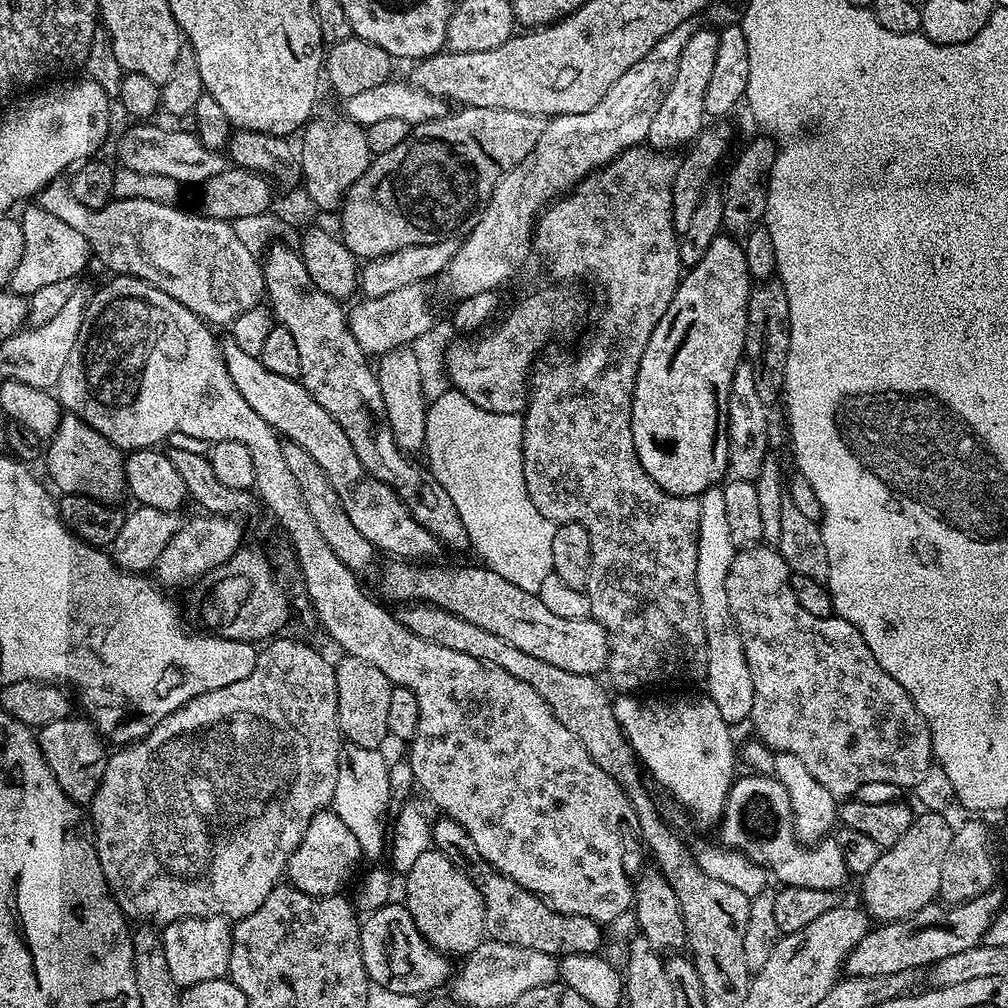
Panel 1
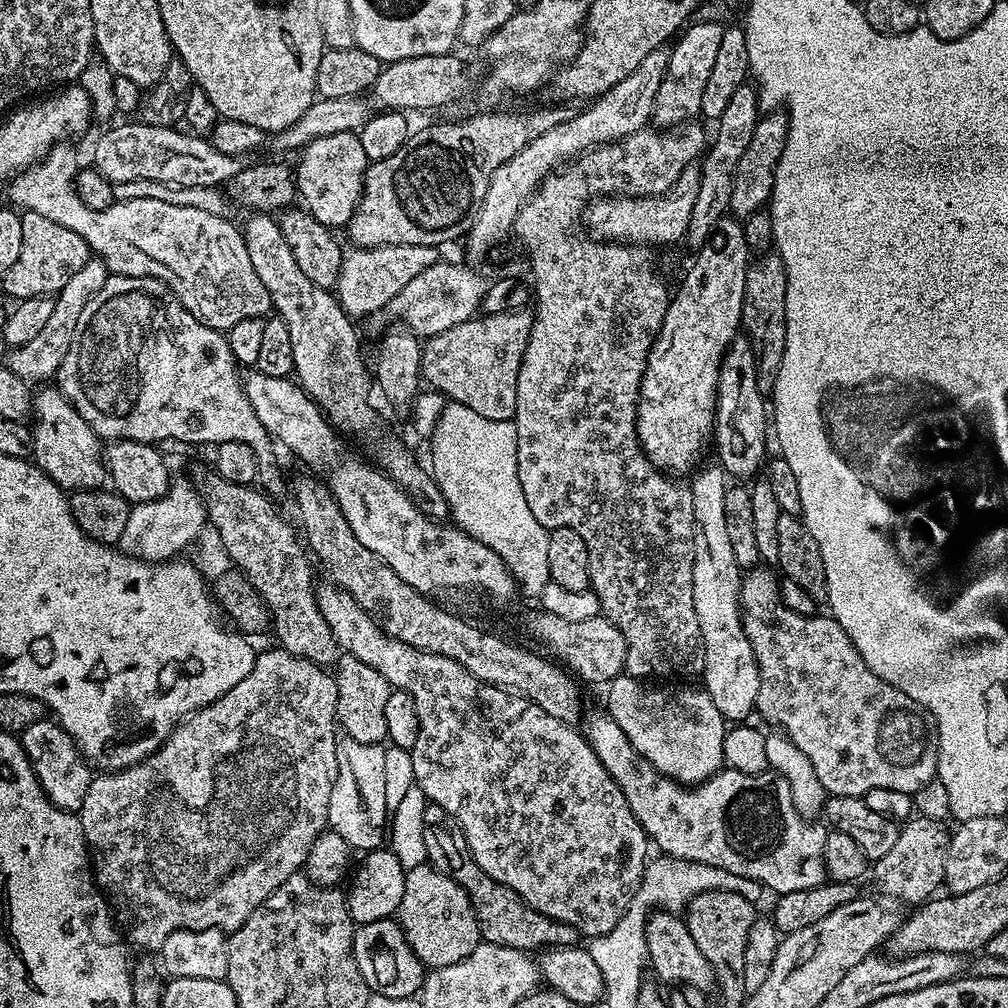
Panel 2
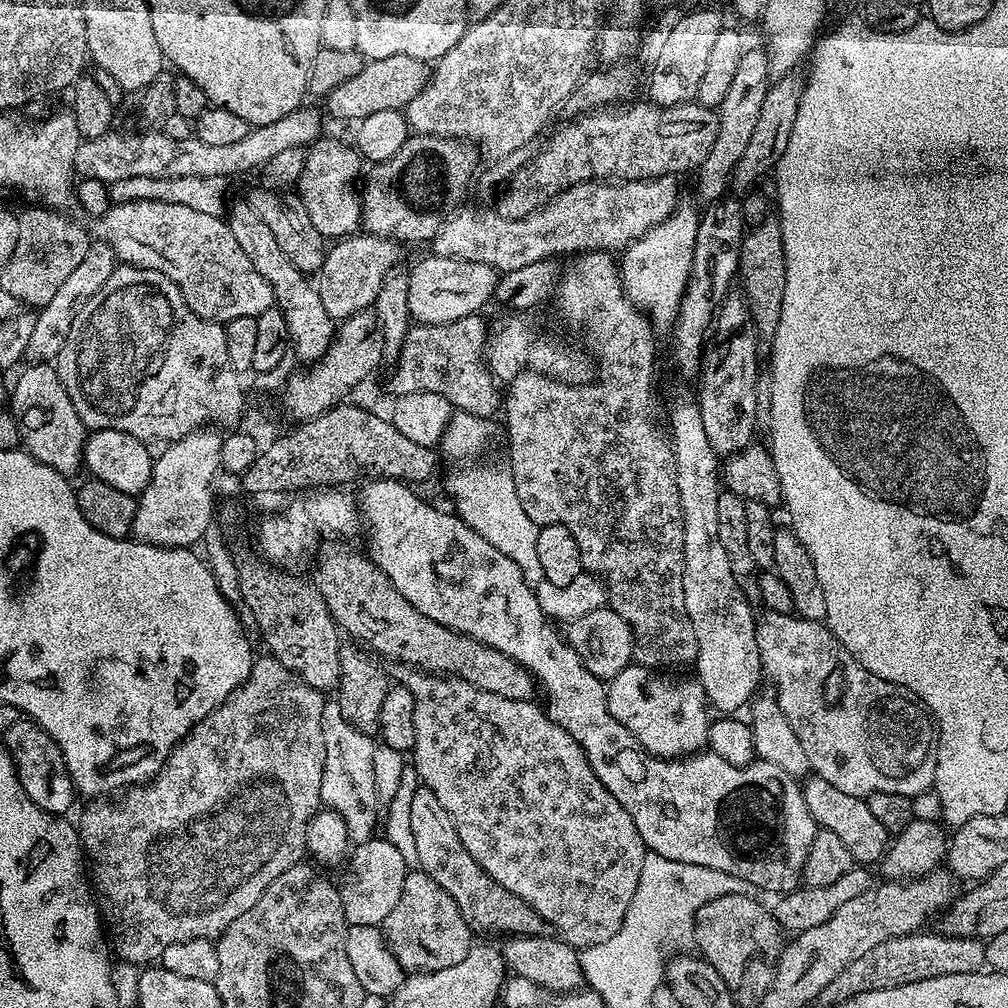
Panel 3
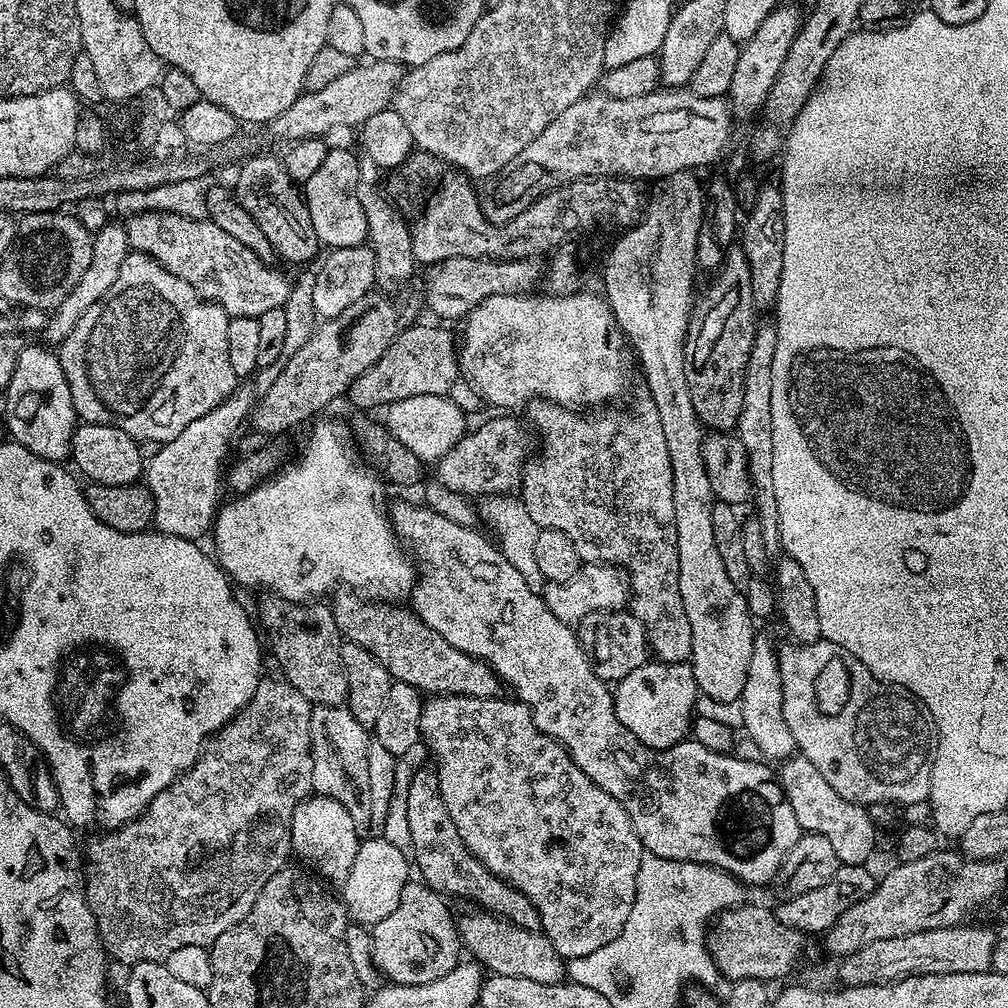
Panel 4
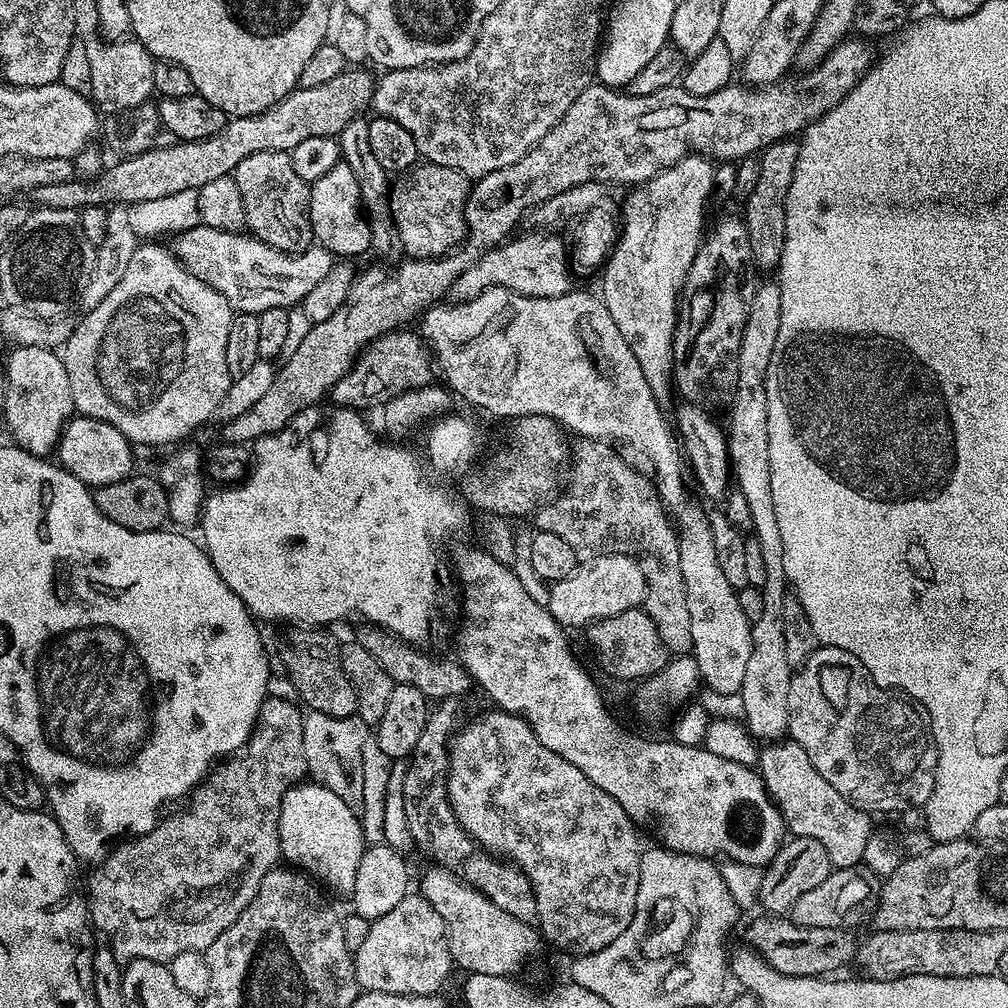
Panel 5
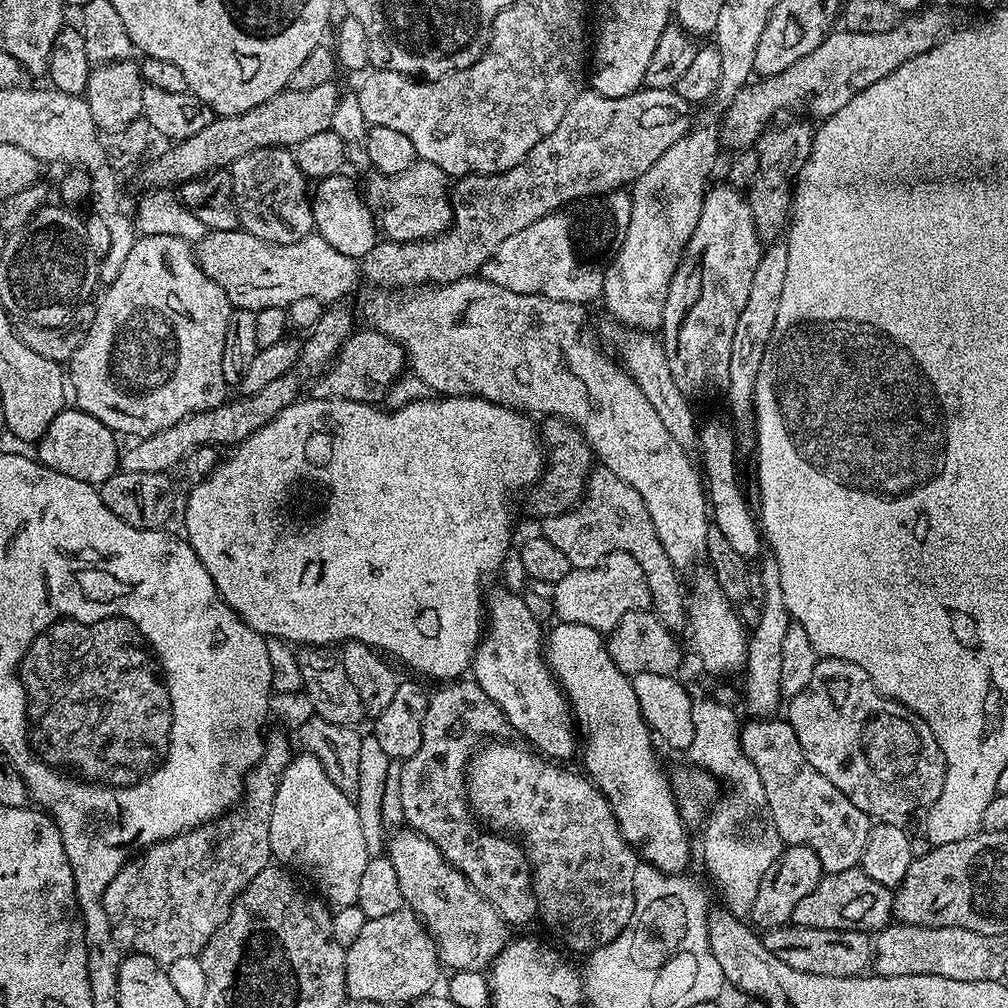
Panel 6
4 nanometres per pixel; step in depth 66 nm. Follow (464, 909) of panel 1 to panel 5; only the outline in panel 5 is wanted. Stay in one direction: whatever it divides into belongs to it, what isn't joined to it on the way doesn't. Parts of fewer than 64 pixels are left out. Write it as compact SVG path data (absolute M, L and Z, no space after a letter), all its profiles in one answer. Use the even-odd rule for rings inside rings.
M407 894L394 910L371 921L362 946L354 949L354 959L356 977L365 992L435 996L444 979L454 972L446 926L438 918L438 910L419 894Z

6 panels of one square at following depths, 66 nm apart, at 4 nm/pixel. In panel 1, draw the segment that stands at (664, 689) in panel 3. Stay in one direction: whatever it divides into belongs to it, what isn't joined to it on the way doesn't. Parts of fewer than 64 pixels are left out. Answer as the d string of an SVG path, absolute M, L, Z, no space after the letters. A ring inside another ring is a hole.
M620 694L613 699L613 708L615 710L615 717L617 718L620 726L624 729L624 734L628 739L628 743L635 750L637 759L640 760L641 765L652 774L653 778L666 790L668 790L675 798L675 800L682 804L693 816L693 818L704 826L715 827L721 817L724 815L724 808L726 798L728 797L729 790L732 787L733 781L736 779L736 762L738 758L736 755L736 744L734 737L731 733L731 727L722 718L722 714L718 711L718 706L707 696L700 694L698 697L686 696L676 700L646 700L643 696L634 694Z

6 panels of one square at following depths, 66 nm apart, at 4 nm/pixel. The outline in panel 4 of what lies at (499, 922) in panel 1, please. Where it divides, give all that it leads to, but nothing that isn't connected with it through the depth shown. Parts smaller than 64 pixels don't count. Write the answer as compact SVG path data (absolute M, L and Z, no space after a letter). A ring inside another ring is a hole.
M435 767L419 768L410 778L410 794L406 798L406 815L410 821L411 859L414 868L420 871L419 879L428 887L445 897L457 896L460 900L469 900L469 905L490 912L508 920L514 926L540 928L540 919L536 908L517 888L511 888L502 878L498 878L472 853L462 842L450 814L440 797L440 783Z

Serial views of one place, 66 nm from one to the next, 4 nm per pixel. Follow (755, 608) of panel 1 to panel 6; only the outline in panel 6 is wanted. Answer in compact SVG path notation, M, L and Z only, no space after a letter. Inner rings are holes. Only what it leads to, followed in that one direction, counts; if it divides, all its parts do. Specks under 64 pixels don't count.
M838 658L817 659L814 674L810 674L810 682L806 682L804 689L797 696L791 697L787 704L788 725L794 730L794 734L798 734L798 742L802 746L810 766L814 766L814 770L818 770L818 774L822 774L822 778L826 778L826 782L830 782L835 788L842 790L842 794L846 794L846 798L850 798L850 802L854 802L854 806L858 806L858 810L865 812L868 817L900 818L896 816L908 816L911 812L918 811L919 808L920 811L927 809L928 805L933 804L938 798L938 794L942 794L944 759L930 726L920 715L912 712L904 704L899 704L897 700L892 700L889 696L880 693L874 686L874 682L870 682L870 678L866 674L866 670L862 670L862 666L854 666L854 662L846 662Z

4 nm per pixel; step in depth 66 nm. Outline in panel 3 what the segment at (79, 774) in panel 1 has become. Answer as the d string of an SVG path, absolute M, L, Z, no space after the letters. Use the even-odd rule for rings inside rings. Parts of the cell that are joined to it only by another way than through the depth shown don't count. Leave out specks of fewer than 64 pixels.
M17 718L14 726L2 733L2 743L14 762L20 785L22 790L26 790L30 802L34 802L34 806L42 810L53 812L56 816L64 816L72 804L74 789L70 774L66 770L66 762L54 738L32 723L31 719Z

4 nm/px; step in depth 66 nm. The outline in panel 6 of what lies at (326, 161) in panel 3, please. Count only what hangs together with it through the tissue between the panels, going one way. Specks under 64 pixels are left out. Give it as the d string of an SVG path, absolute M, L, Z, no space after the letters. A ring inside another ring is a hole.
M345 174L327 176L315 185L312 201L312 222L315 231L338 254L362 258L378 243L378 225L368 204L364 201L361 189Z

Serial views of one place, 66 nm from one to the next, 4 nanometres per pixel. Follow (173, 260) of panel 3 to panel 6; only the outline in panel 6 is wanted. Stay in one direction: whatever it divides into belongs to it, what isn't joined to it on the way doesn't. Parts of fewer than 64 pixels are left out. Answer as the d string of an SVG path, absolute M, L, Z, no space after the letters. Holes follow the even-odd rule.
M209 230L203 240L199 241L194 248L196 260L200 263L200 269L208 275L214 282L218 282L218 286L222 286L222 290L226 294L226 298L232 304L233 308L251 308L259 310L261 308L282 308L287 309L289 304L297 302L298 298L314 298L321 302L340 302L343 296L348 296L356 288L356 283L361 283L362 273L358 267L357 261L346 254L338 254L338 250L334 250L334 246L330 246L330 242L326 242L319 234L313 234L302 238L293 244L271 244L262 238L258 238L254 234L243 230L222 230L214 232Z

